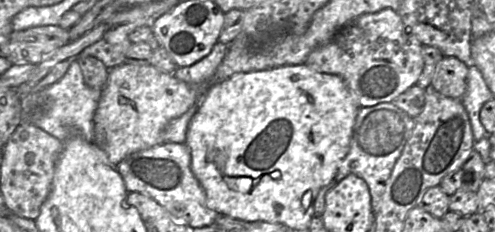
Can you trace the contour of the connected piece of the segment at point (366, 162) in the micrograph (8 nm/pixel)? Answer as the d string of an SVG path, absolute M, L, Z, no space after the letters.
M392 102L358 109L350 149L338 167L335 181L339 182L350 173L364 179L370 190L374 215L378 211L378 204L385 191L387 180L404 149L412 128L413 118Z

